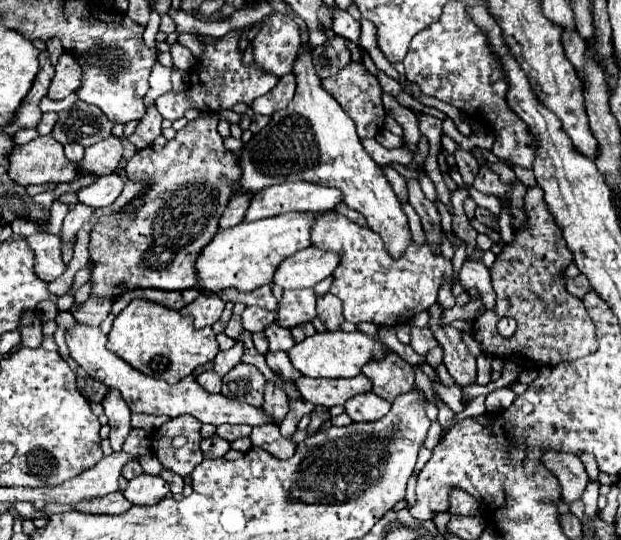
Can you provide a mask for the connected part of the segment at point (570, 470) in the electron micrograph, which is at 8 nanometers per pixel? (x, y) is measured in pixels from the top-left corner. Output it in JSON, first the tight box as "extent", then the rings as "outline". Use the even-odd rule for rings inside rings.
{"extent":[541,450,589,504],"outline":[[[545,450],[541,456],[541,464],[547,466],[547,470],[551,470],[555,474],[555,478],[559,478],[565,504],[581,498],[581,494],[589,482],[589,476],[585,472],[583,462],[575,454]]]}

